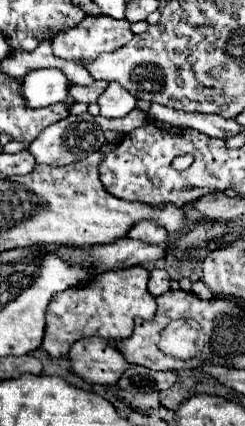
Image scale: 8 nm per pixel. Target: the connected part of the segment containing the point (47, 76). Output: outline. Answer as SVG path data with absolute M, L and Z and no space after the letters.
M58 68L32 70L22 80L22 94L32 108L66 102L70 82Z

